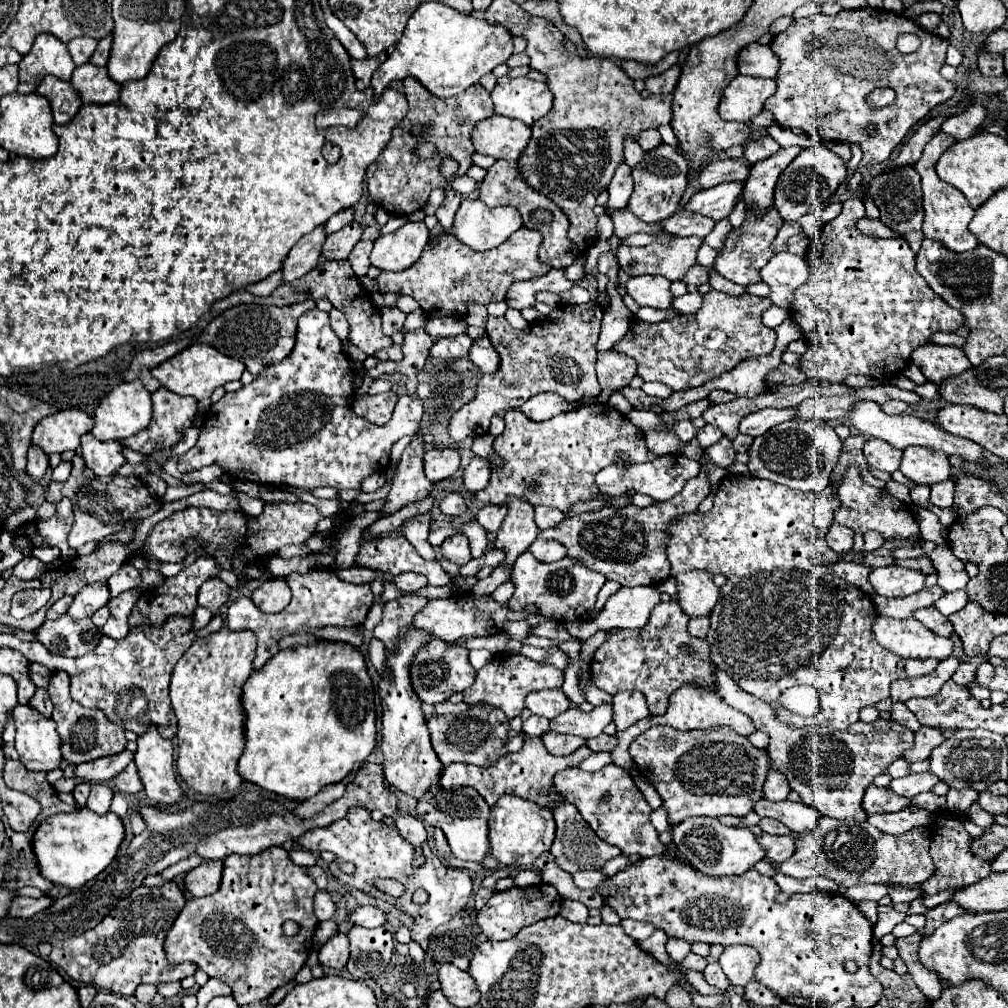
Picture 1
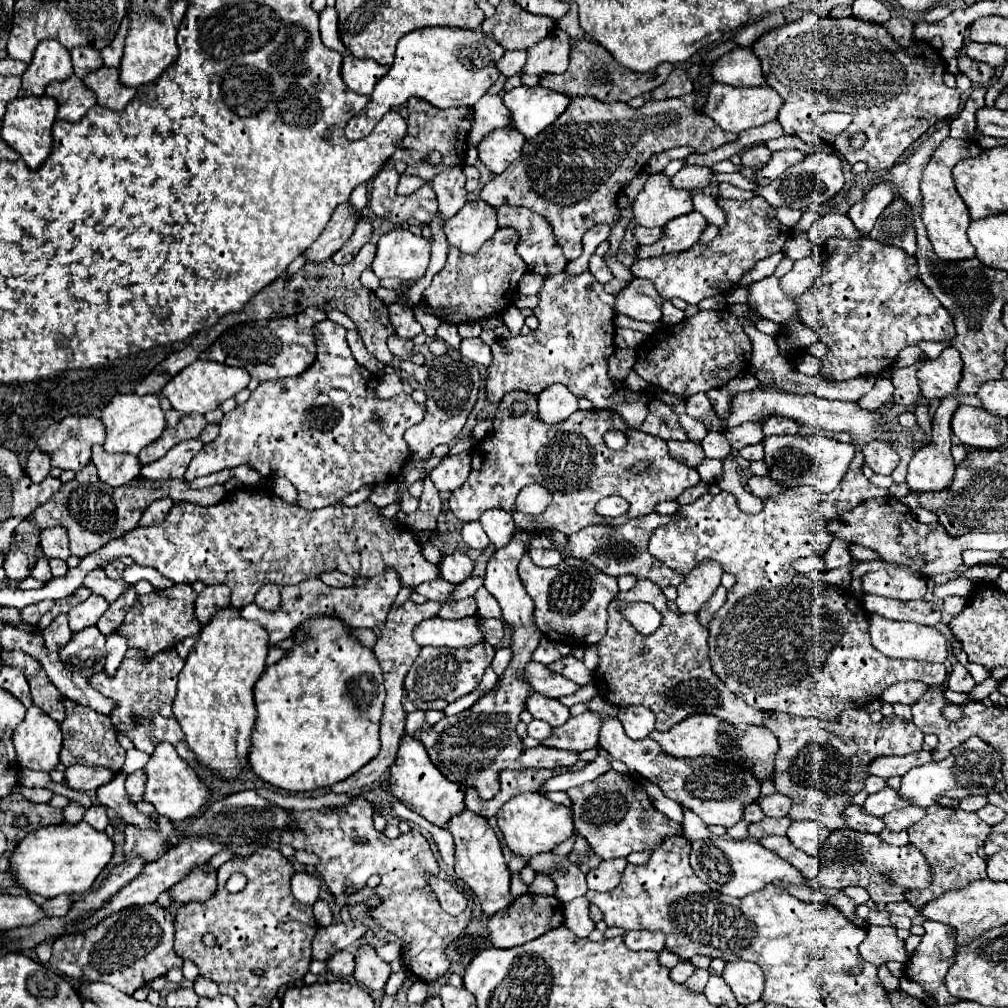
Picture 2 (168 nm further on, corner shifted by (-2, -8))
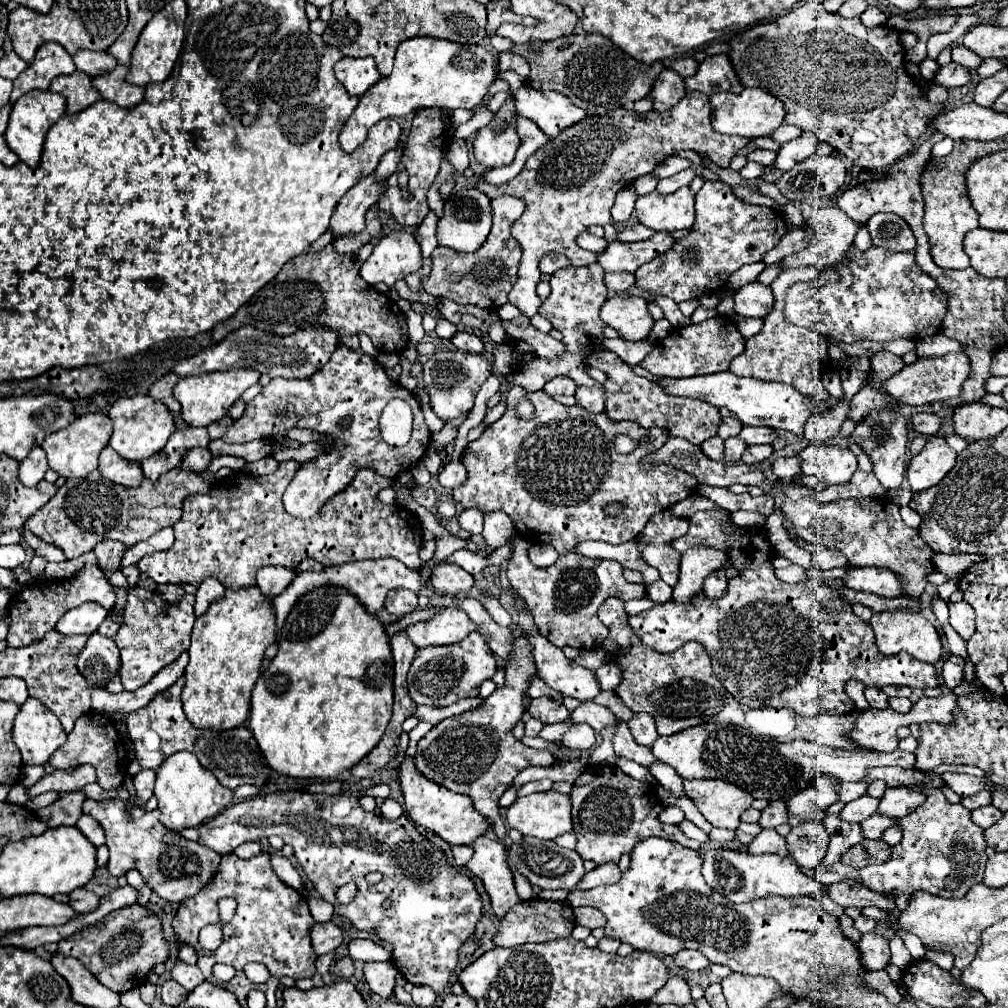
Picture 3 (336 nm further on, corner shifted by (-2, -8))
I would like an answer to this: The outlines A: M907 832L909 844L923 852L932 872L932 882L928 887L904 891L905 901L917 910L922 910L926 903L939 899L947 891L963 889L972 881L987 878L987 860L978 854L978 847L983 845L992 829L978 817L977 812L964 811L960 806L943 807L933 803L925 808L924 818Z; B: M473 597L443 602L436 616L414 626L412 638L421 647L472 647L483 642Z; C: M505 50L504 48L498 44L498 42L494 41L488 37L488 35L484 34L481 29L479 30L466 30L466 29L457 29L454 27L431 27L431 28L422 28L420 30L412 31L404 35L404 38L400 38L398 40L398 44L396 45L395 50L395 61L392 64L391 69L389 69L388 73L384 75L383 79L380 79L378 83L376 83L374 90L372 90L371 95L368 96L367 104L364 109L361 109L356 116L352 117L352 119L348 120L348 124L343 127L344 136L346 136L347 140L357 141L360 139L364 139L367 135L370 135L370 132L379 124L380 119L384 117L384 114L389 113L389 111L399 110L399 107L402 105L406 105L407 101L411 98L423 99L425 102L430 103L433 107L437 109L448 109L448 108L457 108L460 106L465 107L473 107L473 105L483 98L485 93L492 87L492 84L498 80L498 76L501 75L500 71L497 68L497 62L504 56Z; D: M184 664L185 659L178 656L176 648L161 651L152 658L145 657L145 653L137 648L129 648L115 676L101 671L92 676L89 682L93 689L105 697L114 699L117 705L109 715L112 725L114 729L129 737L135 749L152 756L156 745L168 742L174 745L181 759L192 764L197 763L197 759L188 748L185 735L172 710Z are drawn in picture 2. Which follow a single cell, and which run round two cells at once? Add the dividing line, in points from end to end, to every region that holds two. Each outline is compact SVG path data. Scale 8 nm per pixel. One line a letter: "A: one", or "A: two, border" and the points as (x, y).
A: one
B: two, border (475, 615), (454, 619), (436, 616)
C: one
D: one

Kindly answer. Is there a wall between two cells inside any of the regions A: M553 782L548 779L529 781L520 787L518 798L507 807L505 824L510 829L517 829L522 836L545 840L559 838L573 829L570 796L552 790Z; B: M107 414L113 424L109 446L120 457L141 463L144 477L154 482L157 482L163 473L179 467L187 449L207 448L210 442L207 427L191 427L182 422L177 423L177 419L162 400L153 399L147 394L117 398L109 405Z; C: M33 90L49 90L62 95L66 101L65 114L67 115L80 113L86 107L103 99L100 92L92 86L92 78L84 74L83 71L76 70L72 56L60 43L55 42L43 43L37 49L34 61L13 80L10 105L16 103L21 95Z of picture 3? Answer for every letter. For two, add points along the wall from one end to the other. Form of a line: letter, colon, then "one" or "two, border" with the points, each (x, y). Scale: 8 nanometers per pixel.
A: two, border (551, 790), (534, 792), (518, 796)
B: two, border (178, 423), (164, 445), (140, 462)
C: two, border (77, 70), (56, 76), (49, 83), (49, 89)

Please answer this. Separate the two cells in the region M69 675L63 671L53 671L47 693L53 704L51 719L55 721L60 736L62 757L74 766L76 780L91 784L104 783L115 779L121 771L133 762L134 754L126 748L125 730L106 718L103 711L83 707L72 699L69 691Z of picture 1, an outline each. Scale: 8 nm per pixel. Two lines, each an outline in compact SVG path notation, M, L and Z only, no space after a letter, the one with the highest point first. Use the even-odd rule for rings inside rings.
M53 671L47 693L53 704L51 719L55 721L60 736L62 757L70 765L78 766L93 759L117 755L126 748L125 730L106 718L103 711L83 707L72 699L69 691L69 675L63 671Z
M123 749L117 755L93 759L93 761L74 766L74 777L76 780L88 781L91 784L104 783L115 779L130 762L133 762L133 758L134 754L131 751Z

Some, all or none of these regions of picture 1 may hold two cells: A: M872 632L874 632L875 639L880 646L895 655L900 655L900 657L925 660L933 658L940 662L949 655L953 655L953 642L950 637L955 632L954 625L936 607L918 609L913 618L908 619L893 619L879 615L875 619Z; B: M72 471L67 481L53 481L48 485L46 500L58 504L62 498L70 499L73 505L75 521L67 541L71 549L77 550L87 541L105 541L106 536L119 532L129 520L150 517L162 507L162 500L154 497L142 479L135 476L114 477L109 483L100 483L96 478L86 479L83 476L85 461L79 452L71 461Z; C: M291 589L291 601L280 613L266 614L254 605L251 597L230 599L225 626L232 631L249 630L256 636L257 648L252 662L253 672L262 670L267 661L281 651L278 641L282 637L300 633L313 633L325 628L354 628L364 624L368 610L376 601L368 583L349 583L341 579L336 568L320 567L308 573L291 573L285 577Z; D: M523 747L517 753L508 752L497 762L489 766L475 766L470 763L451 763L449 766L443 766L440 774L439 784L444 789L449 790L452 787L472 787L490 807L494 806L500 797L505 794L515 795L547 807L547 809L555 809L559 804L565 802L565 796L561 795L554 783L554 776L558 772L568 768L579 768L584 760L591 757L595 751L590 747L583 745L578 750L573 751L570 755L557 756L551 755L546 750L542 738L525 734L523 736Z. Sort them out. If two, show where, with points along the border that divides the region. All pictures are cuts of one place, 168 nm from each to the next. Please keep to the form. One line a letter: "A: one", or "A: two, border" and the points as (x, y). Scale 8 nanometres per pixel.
A: two, border (913, 618), (919, 620), (936, 634), (949, 638)
B: one
C: one
D: one

